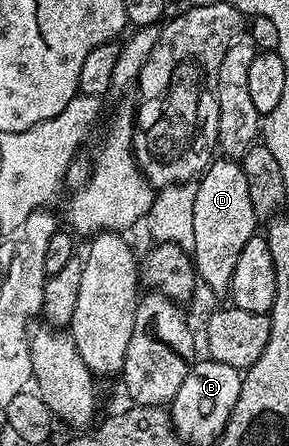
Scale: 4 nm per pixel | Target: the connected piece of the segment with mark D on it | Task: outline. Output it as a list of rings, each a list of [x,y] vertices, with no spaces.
[[[215,157],[197,179],[196,205],[192,207],[194,269],[204,286],[212,293],[225,295],[229,291],[240,248],[244,248],[244,244],[255,237],[254,225],[256,219],[252,196],[241,165],[232,158]]]

